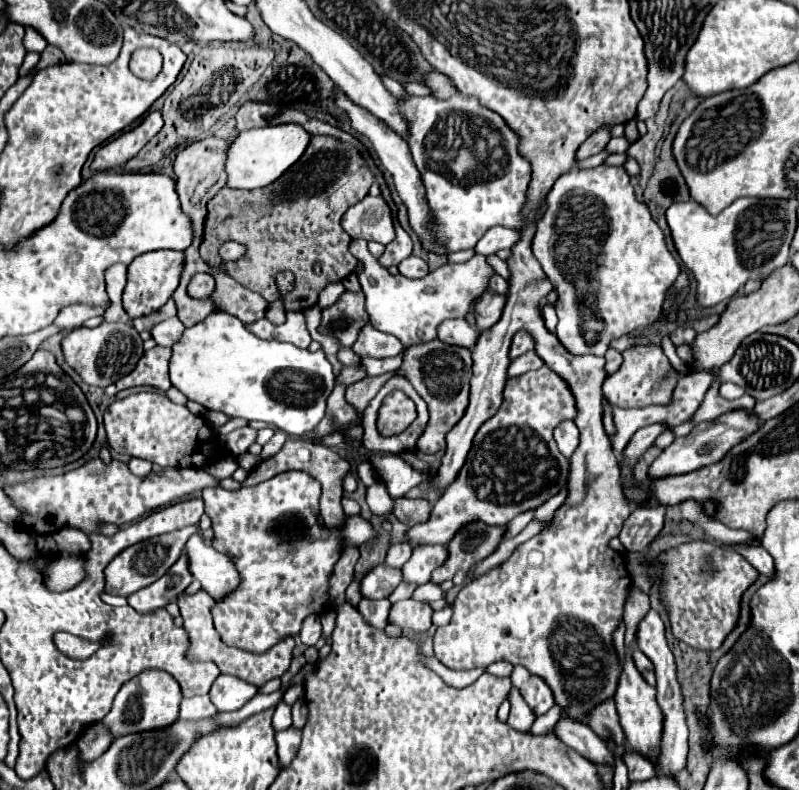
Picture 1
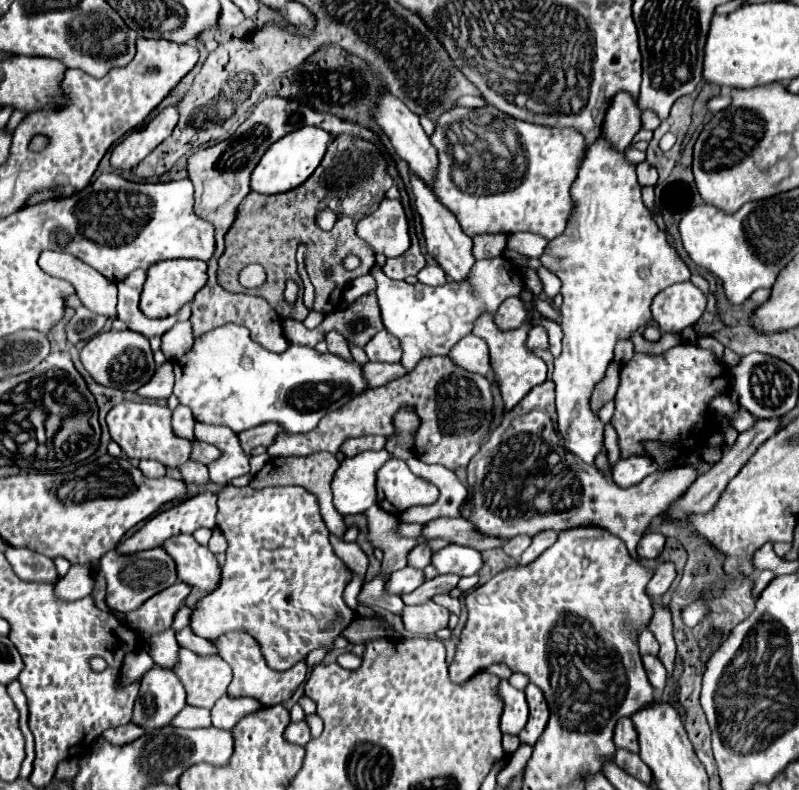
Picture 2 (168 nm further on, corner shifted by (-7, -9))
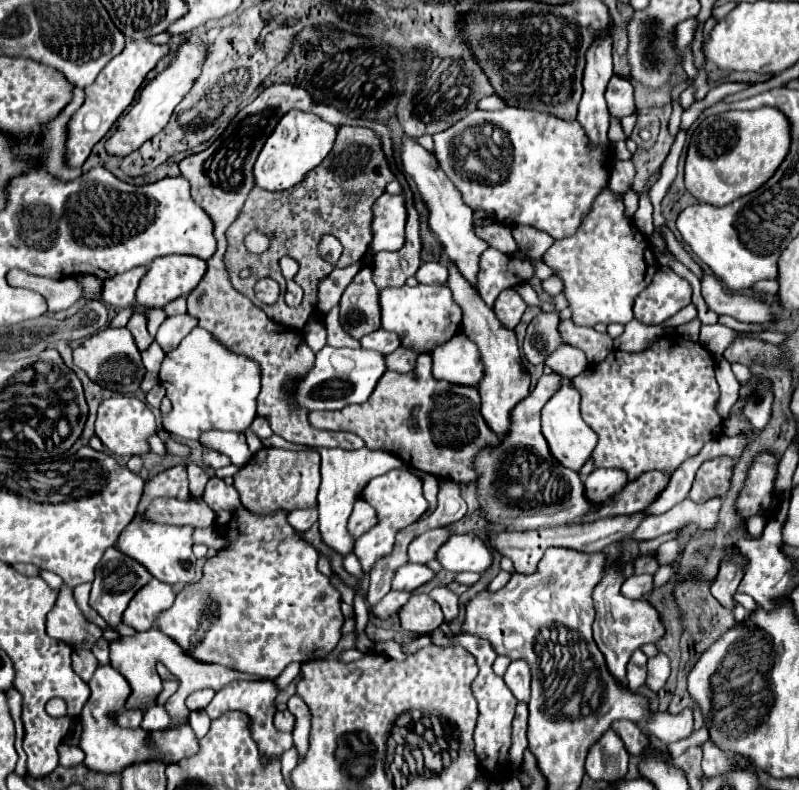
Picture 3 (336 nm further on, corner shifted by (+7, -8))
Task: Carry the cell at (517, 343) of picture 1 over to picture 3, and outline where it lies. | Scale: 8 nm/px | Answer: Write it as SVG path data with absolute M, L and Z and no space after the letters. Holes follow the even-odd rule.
M542 312L538 314L526 330L524 338L524 356L532 364L544 364L546 356L554 352L554 348L562 342L558 336L558 314Z

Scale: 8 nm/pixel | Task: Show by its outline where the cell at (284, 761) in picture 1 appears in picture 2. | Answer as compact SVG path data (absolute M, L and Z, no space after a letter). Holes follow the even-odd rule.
M296 721L296 723L290 723L284 737L290 741L290 743L296 743L296 745L306 745L310 741L310 727L306 721Z

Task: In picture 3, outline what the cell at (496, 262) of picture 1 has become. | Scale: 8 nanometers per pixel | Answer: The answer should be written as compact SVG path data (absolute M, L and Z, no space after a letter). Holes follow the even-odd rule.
M562 316L558 324L558 334L562 336L562 340L568 338L570 346L582 350L588 358L588 364L598 364L612 352L612 338L608 334L598 334L594 328L578 328L570 322L568 316Z

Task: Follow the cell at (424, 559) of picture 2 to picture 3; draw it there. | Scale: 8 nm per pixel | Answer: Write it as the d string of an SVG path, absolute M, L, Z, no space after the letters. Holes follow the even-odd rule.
M438 528L438 530L430 530L430 532L418 536L416 540L412 540L412 544L408 546L408 558L410 558L410 562L426 564L428 560L436 558L438 546L442 546L442 542L446 542L448 536L450 534L444 528Z

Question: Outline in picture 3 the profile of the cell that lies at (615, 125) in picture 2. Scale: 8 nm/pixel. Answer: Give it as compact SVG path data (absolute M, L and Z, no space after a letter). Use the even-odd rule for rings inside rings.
M612 76L606 88L606 102L610 110L610 118L626 118L636 114L636 104L634 104L634 86L620 76Z

